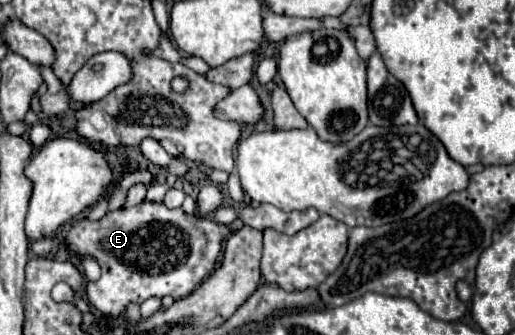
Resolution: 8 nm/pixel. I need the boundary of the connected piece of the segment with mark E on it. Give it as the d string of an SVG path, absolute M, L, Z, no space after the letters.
M141 201L135 207L109 211L103 219L95 223L81 217L63 237L63 245L79 259L91 255L99 263L101 277L99 281L87 281L85 297L91 307L113 317L119 317L129 301L141 305L149 297L165 295L171 295L173 299L183 299L201 285L201 279L205 279L209 271L215 269L213 259L205 259L205 237L201 231L197 231L197 227L193 227L193 219L189 219L183 209L167 209L163 203L155 201Z

